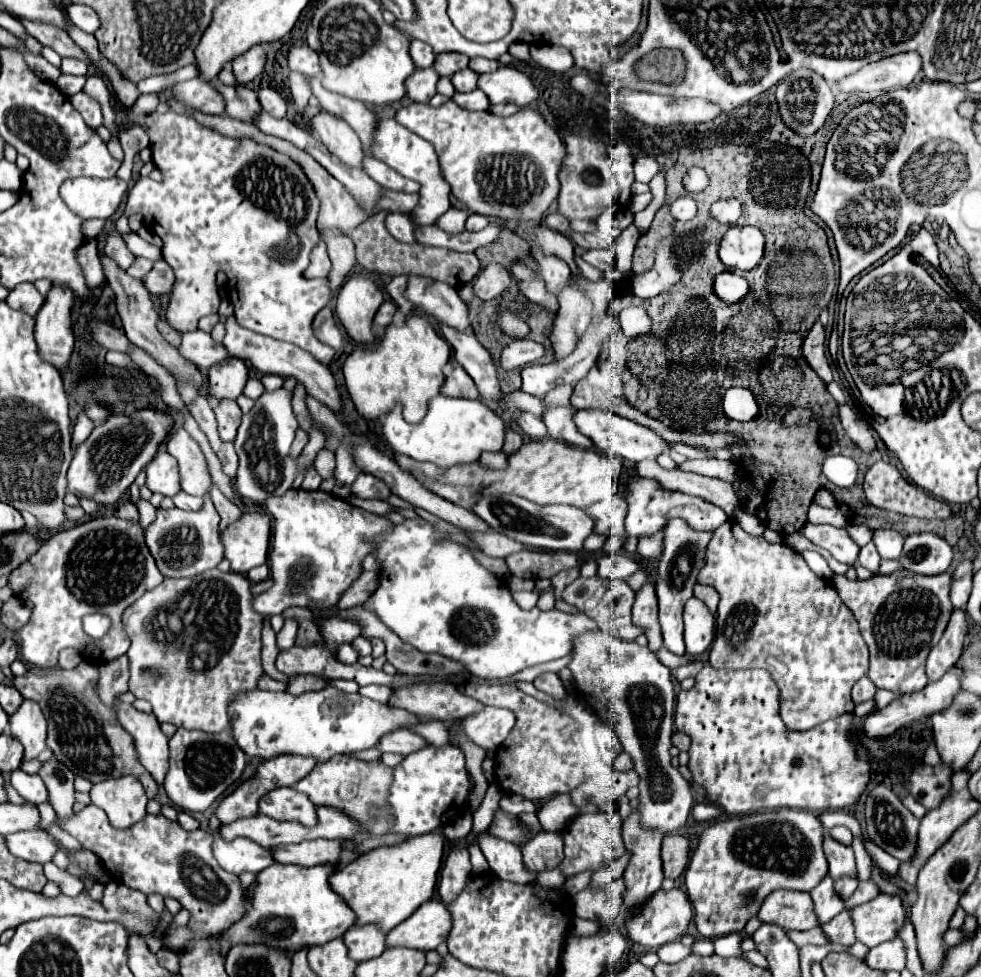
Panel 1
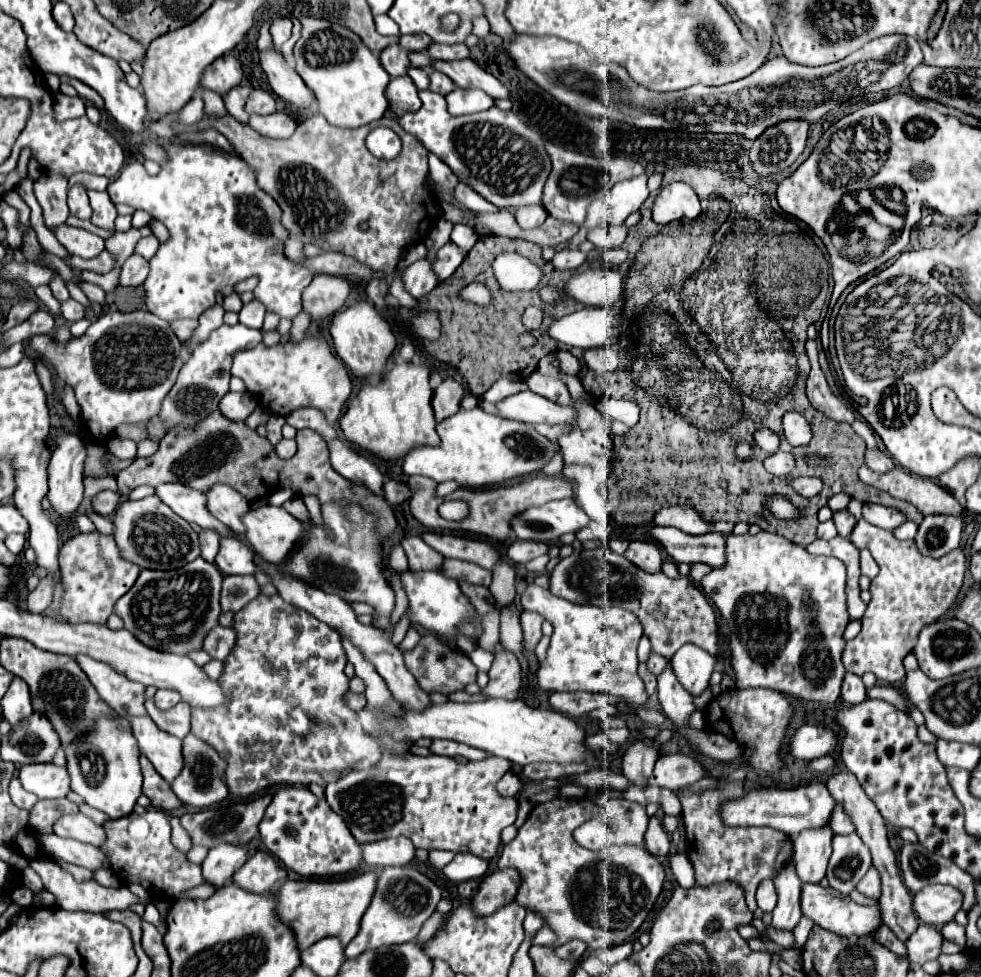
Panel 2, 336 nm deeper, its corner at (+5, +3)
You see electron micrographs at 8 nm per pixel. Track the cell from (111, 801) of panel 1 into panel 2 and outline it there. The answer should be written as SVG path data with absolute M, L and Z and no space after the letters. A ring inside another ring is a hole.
M122 716L116 718L100 718L96 724L96 734L92 738L84 738L84 742L76 742L76 746L68 746L68 774L72 790L84 798L84 802L92 808L106 812L112 820L124 818L132 814L138 796L142 794L142 772L138 764L138 744L128 730L128 720Z

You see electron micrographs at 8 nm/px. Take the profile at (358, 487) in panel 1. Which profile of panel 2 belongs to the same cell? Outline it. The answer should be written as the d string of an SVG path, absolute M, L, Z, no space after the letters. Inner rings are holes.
M386 480L386 482L384 482L384 498L386 498L392 506L396 506L396 504L400 504L400 502L404 502L404 500L408 498L408 488L402 486L402 484L396 482L396 480Z

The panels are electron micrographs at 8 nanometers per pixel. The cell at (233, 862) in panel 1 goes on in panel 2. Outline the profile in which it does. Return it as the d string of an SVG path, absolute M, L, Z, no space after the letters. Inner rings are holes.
M256 852L244 866L240 866L234 872L232 880L244 890L260 894L260 892L268 892L282 876L284 876L284 870L276 866L270 854Z

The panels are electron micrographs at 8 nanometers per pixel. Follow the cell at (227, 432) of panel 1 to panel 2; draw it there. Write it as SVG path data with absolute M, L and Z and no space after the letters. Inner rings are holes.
M228 392L220 400L220 412L232 422L244 422L254 412L256 406L258 406L258 398L248 392L242 392L242 394Z

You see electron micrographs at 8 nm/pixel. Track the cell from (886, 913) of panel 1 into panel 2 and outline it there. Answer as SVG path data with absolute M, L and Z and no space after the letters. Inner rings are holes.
M944 884L926 886L912 896L912 912L916 918L930 926L944 926L954 920L954 914L962 906L962 894Z

